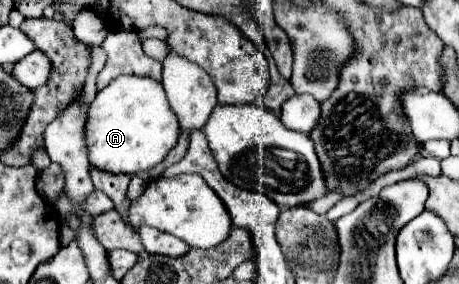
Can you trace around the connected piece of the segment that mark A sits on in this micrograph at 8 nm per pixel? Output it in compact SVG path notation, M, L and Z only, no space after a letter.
M119 76L97 92L89 108L87 148L89 164L113 174L151 170L177 144L181 134L177 114L167 102L163 84L147 76Z

